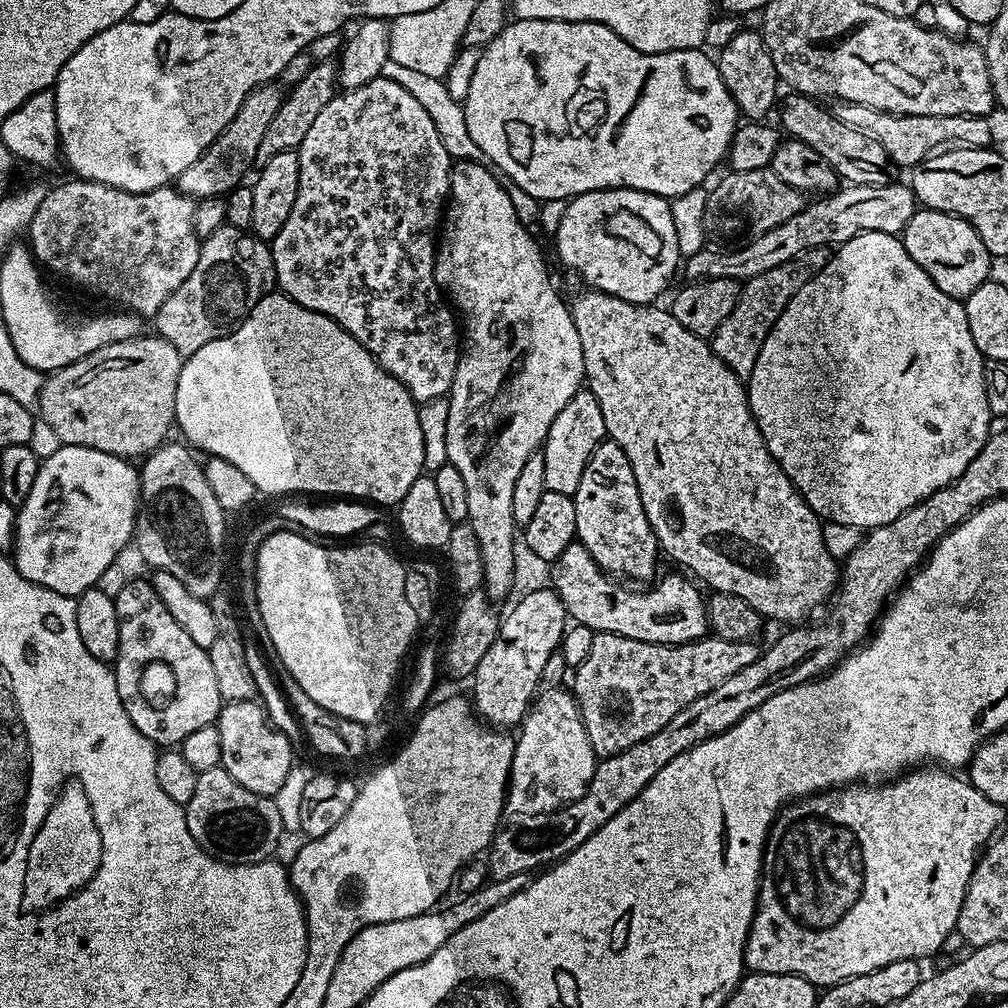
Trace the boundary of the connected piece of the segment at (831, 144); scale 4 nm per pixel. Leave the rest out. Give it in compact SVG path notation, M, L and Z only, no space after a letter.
M788 94L785 100L783 97L782 103L778 108L781 120L779 123L782 125L783 131L793 140L806 142L806 146L810 146L810 150L818 150L818 154L822 154L822 158L826 158L826 162L836 171L836 175L841 181L847 182L848 184L889 183L890 176L888 176L888 168L890 169L890 161L886 150L882 150L880 143L874 142L874 138L862 134L862 130L854 130L854 126L846 126L846 122L838 122L835 114L827 107L823 108L820 104L823 103L817 102L811 96Z

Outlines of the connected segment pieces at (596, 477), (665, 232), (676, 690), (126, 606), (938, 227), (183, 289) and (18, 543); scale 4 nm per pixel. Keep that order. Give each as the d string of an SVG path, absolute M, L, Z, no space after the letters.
M607 438L600 441L600 445L596 447L594 454L588 460L588 465L584 467L582 482L578 486L574 499L576 502L576 505L574 506L574 514L576 515L576 540L584 545L585 550L590 554L590 558L594 558L594 562L603 572L608 573L608 575L613 578L627 578L632 582L648 582L657 575L656 552L658 556L658 545L656 542L656 535L650 526L650 522L646 518L646 510L642 506L642 498L638 494L638 486L636 485L636 479L634 478L634 470L626 458L626 450L622 450L622 446L618 446L618 442L614 442Z
M603 188L573 196L563 205L563 215L554 231L556 252L572 272L585 280L589 289L622 298L631 304L652 304L682 264L678 234L674 234L671 203L658 194L633 188Z
M597 632L594 644L590 646L590 654L586 654L586 662L582 662L574 670L573 676L576 677L573 678L572 684L570 680L570 691L580 701L580 714L584 717L586 734L590 738L590 746L596 751L597 757L613 756L634 746L634 742L642 742L642 738L650 738L650 734L658 734L658 730L662 730L662 726L666 726L666 722L670 722L670 718L674 718L674 714L678 714L678 710L686 710L686 706L690 706L690 702L694 702L694 698L702 698L702 694L710 694L710 690L714 690L714 686L722 686L722 682L726 682L726 678L730 678L730 674L738 674L738 670L742 670L742 666L750 666L750 662L758 660L761 649L755 648L756 646L751 640L730 642L715 638L691 640L689 644L651 644L650 642L638 642L634 638L622 638L618 634Z
M129 579L114 599L120 623L114 661L118 698L130 714L130 722L146 739L157 746L179 746L194 730L215 724L220 714L222 701L208 649L196 645L174 622L147 579Z
M921 207L912 215L910 222L906 222L902 239L904 249L910 254L910 258L914 258L914 262L918 262L918 266L922 266L926 274L930 274L934 286L938 286L942 294L950 294L958 301L967 300L970 294L974 294L974 290L978 290L978 286L985 284L993 275L994 257L986 250L986 242L982 242L982 238L978 238L978 230L974 230L974 226L970 226L970 222L966 222L960 216Z
M225 222L209 236L203 237L198 266L190 278L166 298L154 317L155 335L161 336L181 358L192 356L202 346L230 335L254 310L254 306L273 291L276 271L271 247L251 231Z
M73 444L59 447L56 452L43 457L40 473L34 478L34 486L30 486L30 494L26 494L26 502L18 506L14 529L17 570L22 578L58 594L73 598L81 596L86 589L96 587L104 571L121 559L120 551L133 543L140 507L140 474L135 463L93 448Z

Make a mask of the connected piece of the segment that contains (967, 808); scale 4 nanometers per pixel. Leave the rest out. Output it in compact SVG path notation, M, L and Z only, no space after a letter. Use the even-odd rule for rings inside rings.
M924 766L919 770L909 771L907 774L901 775L899 778L893 779L891 782L881 783L879 786L840 786L835 790L826 792L818 792L810 796L805 796L785 807L783 811L777 815L772 822L772 829L768 832L767 847L764 849L764 863L762 865L762 875L760 877L760 896L756 900L756 913L752 919L752 925L748 928L748 941L744 947L744 962L752 972L769 972L770 974L790 974L791 976L801 976L809 980L811 984L817 986L831 986L841 984L844 980L849 980L855 976L862 974L870 974L874 970L878 970L882 966L890 966L890 962L898 962L899 960L918 960L923 961L924 956L932 956L944 943L948 940L948 935L956 932L956 923L958 922L958 914L962 910L962 902L966 898L966 890L968 883L972 877L972 871L976 869L976 861L978 853L1001 831L1000 823L1004 820L1005 805L990 802L990 798L986 798L986 794L978 794L978 790L974 790L974 786L969 784L967 779L960 780L955 771L945 770L940 766ZM844 900L856 900L844 912Z

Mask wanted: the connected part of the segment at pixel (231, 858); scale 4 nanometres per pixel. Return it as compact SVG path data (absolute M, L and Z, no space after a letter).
M222 767L200 773L198 787L190 797L190 802L184 805L184 813L186 826L190 826L190 834L198 842L198 846L202 846L204 852L225 864L263 864L275 853L272 851L279 846L280 836L285 835L281 815L278 814L278 806L275 805L273 797L246 790L246 786L234 782L234 778L230 778L230 774Z

